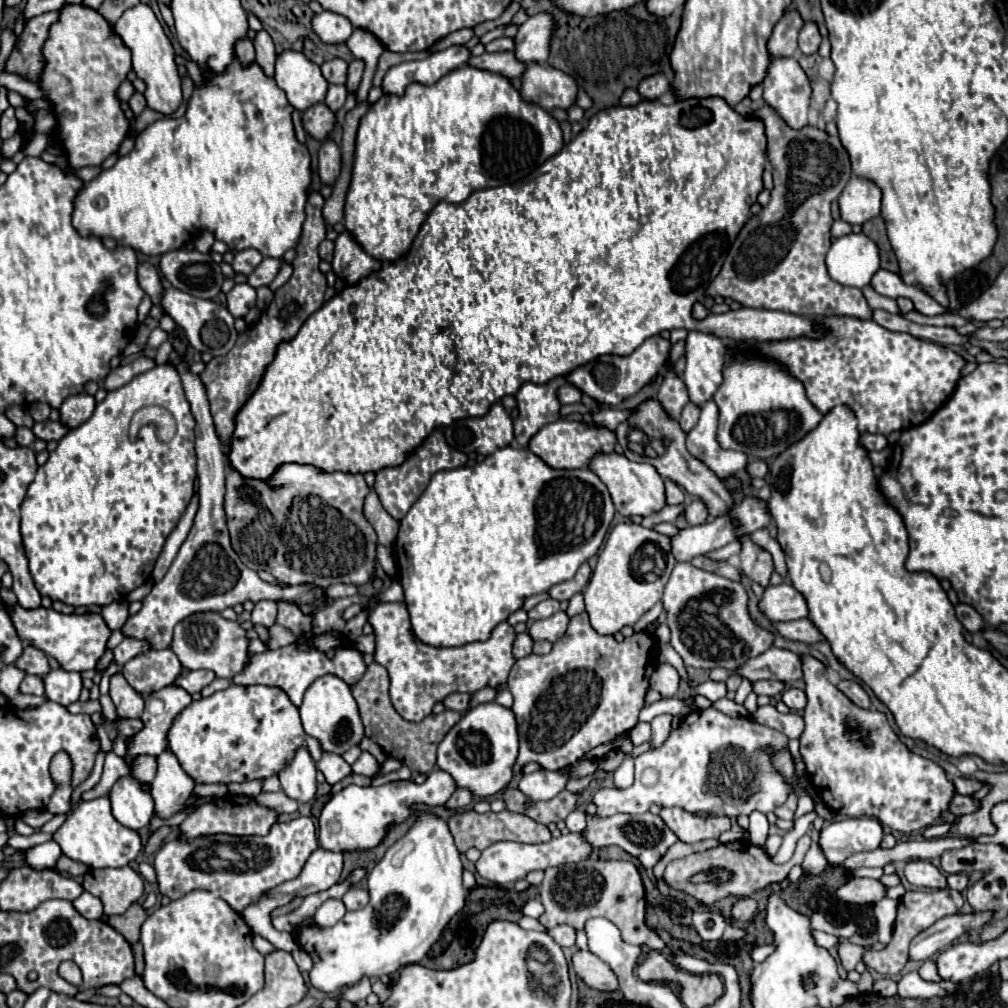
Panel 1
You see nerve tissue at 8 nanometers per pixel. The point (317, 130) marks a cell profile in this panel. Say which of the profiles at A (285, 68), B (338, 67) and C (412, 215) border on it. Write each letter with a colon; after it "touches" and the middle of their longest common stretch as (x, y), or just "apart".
A: touches (313, 105)
B: apart
C: apart

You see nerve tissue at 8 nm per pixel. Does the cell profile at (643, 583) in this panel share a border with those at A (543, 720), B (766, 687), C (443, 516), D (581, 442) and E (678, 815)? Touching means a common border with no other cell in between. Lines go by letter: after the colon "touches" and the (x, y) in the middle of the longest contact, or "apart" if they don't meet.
A: touches (593, 627)
B: apart
C: touches (604, 540)
D: apart
E: apart

